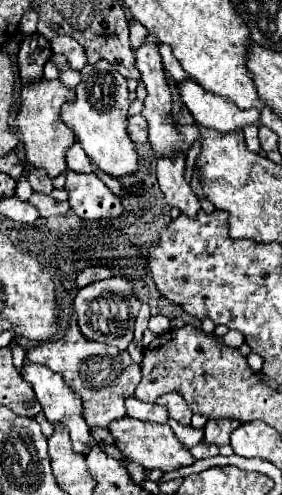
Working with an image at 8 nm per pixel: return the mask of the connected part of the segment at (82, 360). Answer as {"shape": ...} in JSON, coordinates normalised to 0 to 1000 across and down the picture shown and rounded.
{"shape":[[[252,622],[245,626],[245,659],[238,667],[223,671],[223,679],[209,687],[167,687],[167,691],[138,691],[138,695],[117,695],[103,703],[89,703],[89,727],[103,731],[131,731],[131,735],[160,735],[167,743],[181,743],[188,752],[209,752],[230,768],[230,776],[287,804],[294,812],[294,844],[316,861],[379,861],[394,848],[408,844],[436,844],[443,840],[443,804],[472,800],[479,792],[479,780],[493,776],[500,768],[500,752],[493,752],[493,735],[472,731],[472,723],[457,719],[450,707],[422,711],[422,703],[408,699],[387,699],[387,695],[358,695],[358,691],[330,691],[330,687],[309,687],[287,671],[280,671],[280,659],[273,659],[273,646],[266,646],[266,626]]]}

